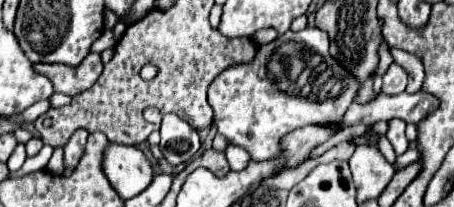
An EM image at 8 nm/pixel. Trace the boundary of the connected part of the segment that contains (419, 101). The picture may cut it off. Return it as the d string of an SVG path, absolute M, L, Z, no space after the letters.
M420 90L416 94L402 92L402 94L396 94L396 96L378 94L378 98L370 104L354 102L348 108L348 114L344 114L344 122L348 122L348 126L360 124L360 122L364 122L366 126L372 126L378 120L388 122L392 118L400 118L404 122L418 124L436 106L438 106L436 98L432 98L432 94L428 94L424 90Z

